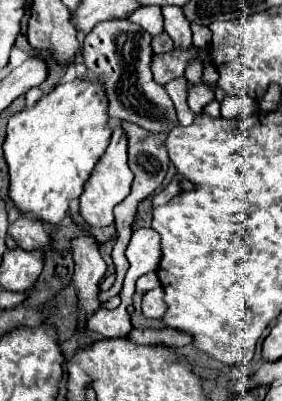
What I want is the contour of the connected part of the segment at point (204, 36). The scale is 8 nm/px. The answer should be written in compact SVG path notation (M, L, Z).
M191 23L192 42L197 48L206 48L211 44L212 34L207 26Z

